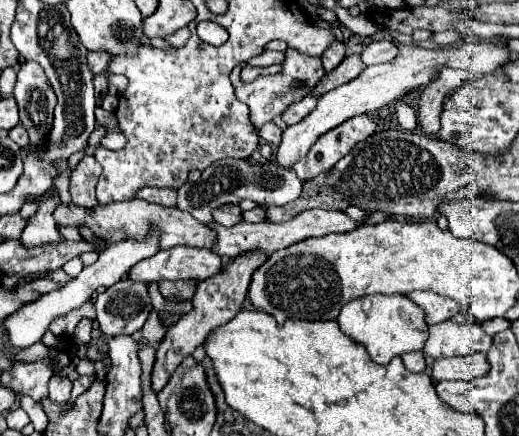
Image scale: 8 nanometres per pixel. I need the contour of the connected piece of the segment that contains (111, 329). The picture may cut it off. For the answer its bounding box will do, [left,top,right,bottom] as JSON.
[96,279,152,335]

